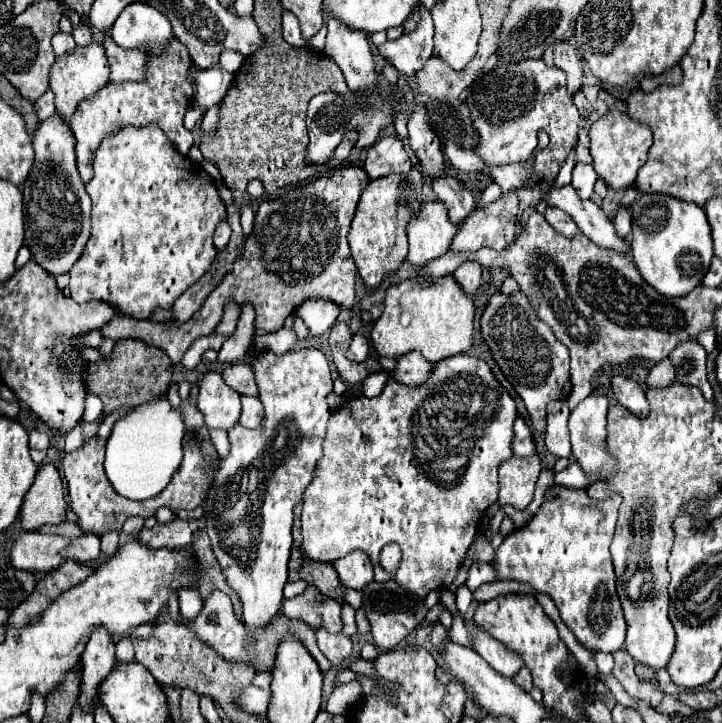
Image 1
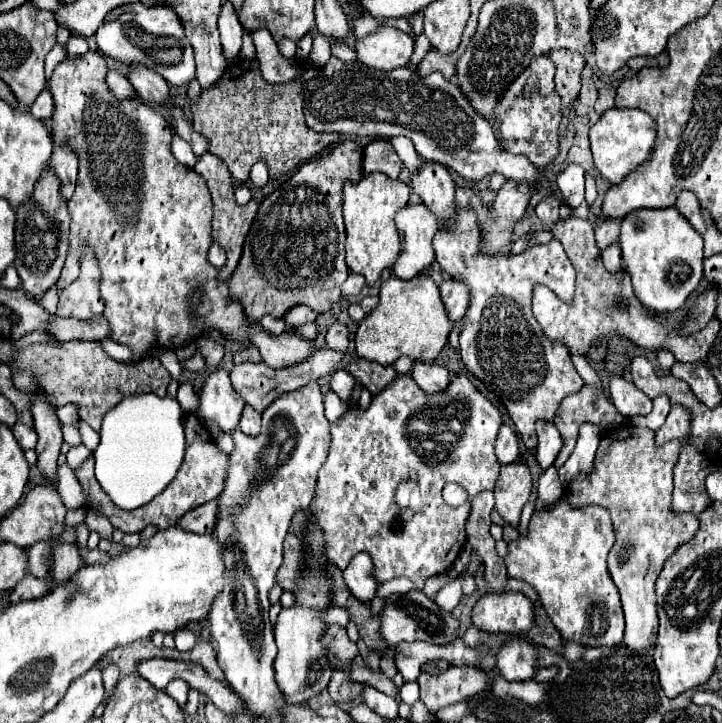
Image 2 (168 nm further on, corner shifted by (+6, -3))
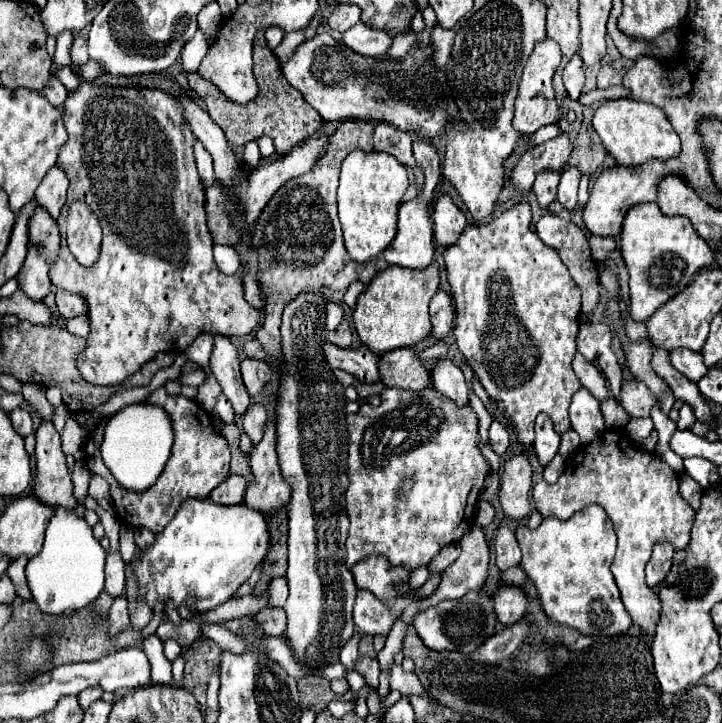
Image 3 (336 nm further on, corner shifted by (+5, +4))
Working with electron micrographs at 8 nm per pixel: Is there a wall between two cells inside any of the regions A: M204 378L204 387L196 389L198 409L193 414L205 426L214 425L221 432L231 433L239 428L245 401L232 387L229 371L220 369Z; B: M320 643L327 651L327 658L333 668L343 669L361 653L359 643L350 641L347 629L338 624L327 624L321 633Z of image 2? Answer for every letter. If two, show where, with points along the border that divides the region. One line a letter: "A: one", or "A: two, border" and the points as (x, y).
A: one
B: one

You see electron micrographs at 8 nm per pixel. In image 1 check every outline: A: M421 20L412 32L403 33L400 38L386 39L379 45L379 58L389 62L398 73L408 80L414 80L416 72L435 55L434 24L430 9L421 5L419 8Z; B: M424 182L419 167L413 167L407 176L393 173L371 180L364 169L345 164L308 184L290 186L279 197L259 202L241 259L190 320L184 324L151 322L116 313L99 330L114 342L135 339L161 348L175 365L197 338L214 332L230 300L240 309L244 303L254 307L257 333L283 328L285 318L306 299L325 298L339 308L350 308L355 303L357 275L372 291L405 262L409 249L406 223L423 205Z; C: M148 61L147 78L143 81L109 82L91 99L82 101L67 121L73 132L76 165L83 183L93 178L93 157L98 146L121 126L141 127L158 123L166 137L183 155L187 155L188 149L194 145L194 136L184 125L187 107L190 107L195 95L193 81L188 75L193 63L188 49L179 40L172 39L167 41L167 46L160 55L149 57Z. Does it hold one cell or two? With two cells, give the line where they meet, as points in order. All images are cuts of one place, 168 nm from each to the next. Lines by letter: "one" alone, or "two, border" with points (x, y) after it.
A: one
B: two, border (370, 179), (361, 191), (347, 234), (348, 247), (357, 274)
C: one

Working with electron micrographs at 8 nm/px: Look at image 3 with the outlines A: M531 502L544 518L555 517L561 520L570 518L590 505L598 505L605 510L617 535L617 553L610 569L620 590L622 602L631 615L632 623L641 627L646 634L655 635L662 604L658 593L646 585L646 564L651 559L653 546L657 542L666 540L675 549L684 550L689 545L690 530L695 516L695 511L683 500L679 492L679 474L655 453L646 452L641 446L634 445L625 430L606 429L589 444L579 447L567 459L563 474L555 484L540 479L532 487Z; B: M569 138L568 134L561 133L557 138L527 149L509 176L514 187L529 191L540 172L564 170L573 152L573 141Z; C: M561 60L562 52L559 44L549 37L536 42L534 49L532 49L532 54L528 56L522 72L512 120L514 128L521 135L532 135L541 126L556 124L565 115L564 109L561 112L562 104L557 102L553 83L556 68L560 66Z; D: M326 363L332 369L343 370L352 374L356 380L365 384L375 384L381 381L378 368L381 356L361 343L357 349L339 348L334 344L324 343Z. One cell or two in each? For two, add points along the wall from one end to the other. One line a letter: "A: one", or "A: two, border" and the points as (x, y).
A: one
B: one
C: one
D: one

